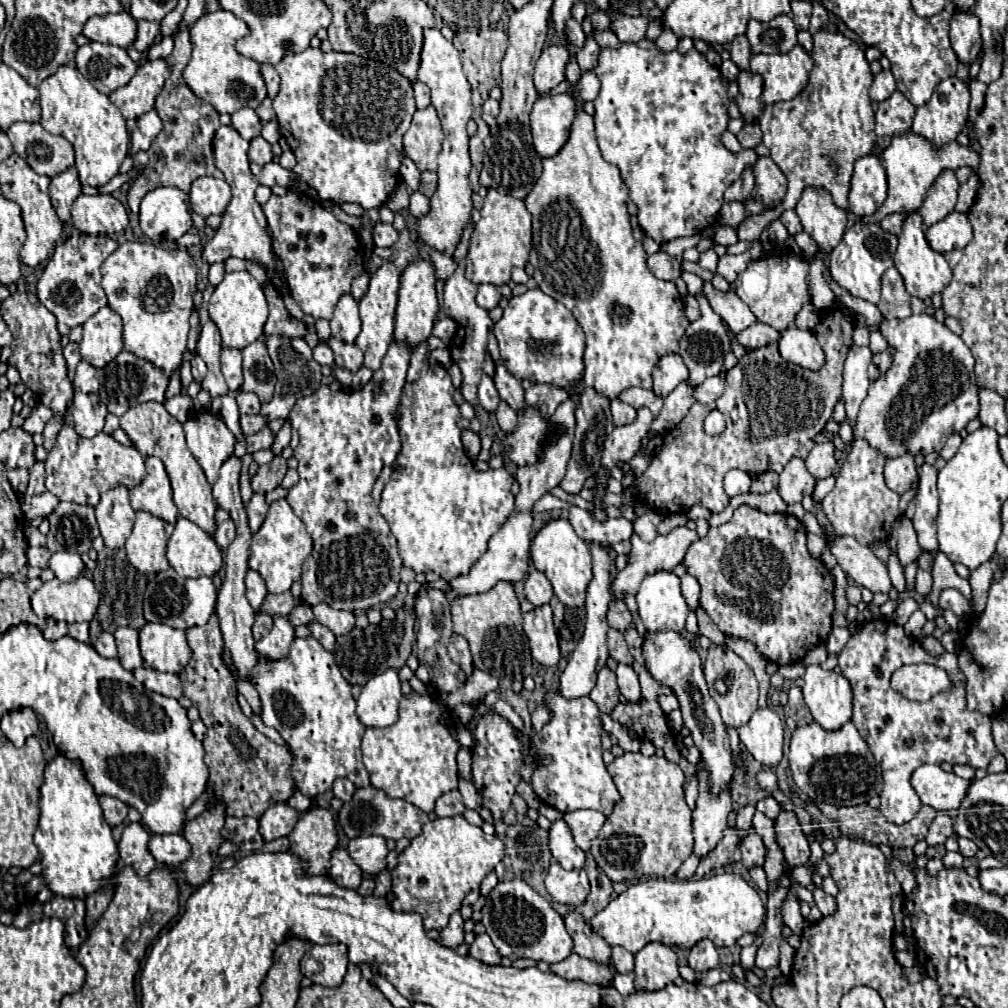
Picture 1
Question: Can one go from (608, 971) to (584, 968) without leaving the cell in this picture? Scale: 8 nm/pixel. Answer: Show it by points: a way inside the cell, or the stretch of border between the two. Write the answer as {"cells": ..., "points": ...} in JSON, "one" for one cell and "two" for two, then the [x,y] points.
{"cells":"one","points":[[596,976]]}

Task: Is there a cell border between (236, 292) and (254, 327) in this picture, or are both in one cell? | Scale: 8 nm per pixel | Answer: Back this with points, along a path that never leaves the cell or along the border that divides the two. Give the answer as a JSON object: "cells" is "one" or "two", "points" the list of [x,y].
{"cells":"one","points":[[246,306]]}

